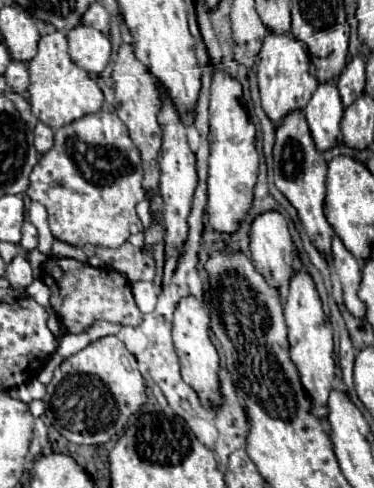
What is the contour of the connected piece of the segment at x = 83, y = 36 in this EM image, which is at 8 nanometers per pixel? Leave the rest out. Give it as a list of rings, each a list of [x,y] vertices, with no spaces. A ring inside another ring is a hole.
[[[77,25],[67,33],[69,41],[69,57],[85,71],[99,75],[111,57],[111,43],[109,39],[87,25]]]

